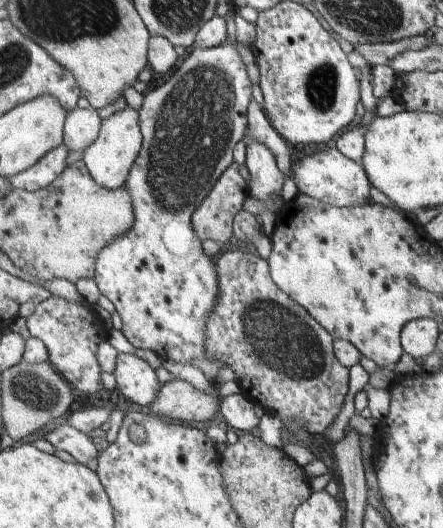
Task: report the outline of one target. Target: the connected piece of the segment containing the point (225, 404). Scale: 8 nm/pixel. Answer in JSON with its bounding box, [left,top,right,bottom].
[220,391,260,434]

